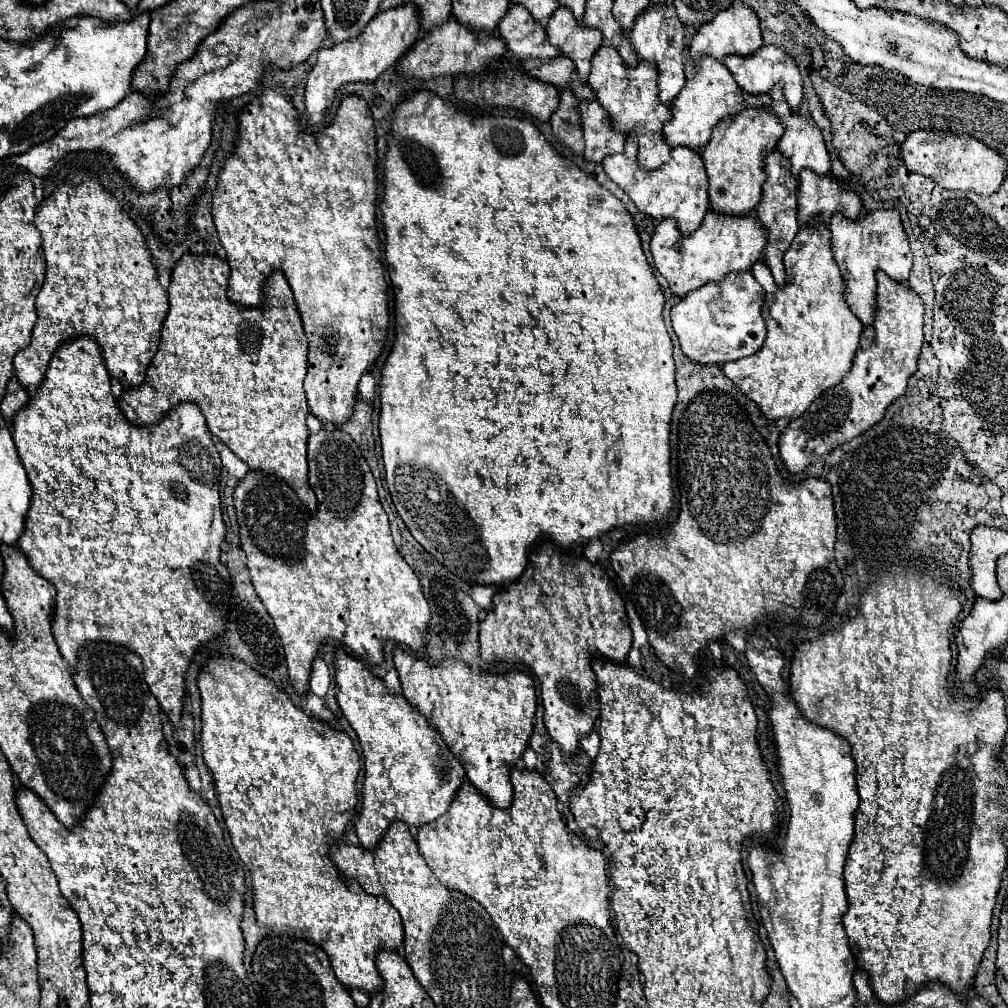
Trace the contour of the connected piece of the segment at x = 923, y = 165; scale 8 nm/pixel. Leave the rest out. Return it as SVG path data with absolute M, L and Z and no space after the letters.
M923 129L909 133L901 143L901 161L911 173L931 177L943 189L973 191L979 195L995 193L1001 187L1005 175L1005 159L1001 159L997 151L989 149L985 143L979 143L975 137L951 131Z

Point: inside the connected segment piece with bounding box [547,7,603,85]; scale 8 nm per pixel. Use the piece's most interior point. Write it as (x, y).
(578, 43)

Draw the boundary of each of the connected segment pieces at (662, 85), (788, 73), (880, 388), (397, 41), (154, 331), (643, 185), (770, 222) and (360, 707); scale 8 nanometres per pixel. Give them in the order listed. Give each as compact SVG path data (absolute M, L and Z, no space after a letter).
M663 3L663 7L647 7L643 15L635 19L635 27L631 31L631 45L639 59L651 61L657 65L659 71L659 99L663 105L671 107L677 93L683 89L685 73L683 73L683 55L685 55L685 27L679 23L679 17L675 15L675 7L671 3Z
M763 45L759 51L755 51L751 57L737 57L737 55L729 55L725 61L725 67L733 73L735 81L739 83L739 87L743 91L747 91L749 95L761 95L771 91L777 83L783 83L783 93L787 97L787 103L791 107L791 111L797 111L801 99L803 99L803 81L797 69L797 63L779 47L773 45Z
M877 271L877 311L875 311L875 323L867 329L863 329L863 337L859 343L859 349L855 353L855 363L851 371L847 373L847 379L839 383L839 387L831 387L831 391L825 391L815 403L795 421L787 425L787 429L779 437L779 453L789 469L789 473L797 475L803 473L815 455L825 455L833 451L835 447L841 447L849 439L855 439L869 431L875 423L879 423L885 417L887 407L899 397L907 393L907 381L911 373L917 371L917 359L923 345L923 301L917 297L915 291L911 291L907 285L895 283L889 279L883 271Z
M399 7L399 11L385 11L375 15L359 39L319 49L317 63L305 83L305 107L309 125L323 121L323 115L333 105L339 87L345 83L373 83L381 73L397 63L417 43L417 39L419 23L415 23L415 11L411 11L411 7Z
M73 171L71 177L67 177L67 181L37 207L35 225L41 233L47 273L37 295L37 323L33 327L31 343L27 349L15 355L17 381L27 391L35 391L35 387L39 387L45 379L45 371L55 349L67 339L89 335L101 347L109 375L123 387L137 387L143 383L147 365L157 351L161 323L169 309L167 293L157 279L143 233L129 219L117 199L107 193L91 173L85 171Z
M627 135L625 151L619 155L605 157L601 165L609 175L609 179L615 181L629 195L629 199L641 213L653 219L671 217L677 221L677 227L683 235L695 233L707 213L707 173L703 171L701 153L691 151L689 147L675 147L671 151L671 161L667 163L667 167L655 171L639 169L635 155L637 155L635 135Z
M771 151L765 159L765 173L767 181L763 183L763 199L755 209L757 221L767 231L767 245L763 251L763 263L771 269L771 275L779 287L785 285L785 269L783 269L783 255L791 247L791 241L795 239L799 231L799 223L795 219L795 207L797 207L797 179L791 179L791 163L783 159L777 151Z
M337 651L335 677L339 685L339 707L355 729L365 755L363 803L355 831L361 847L373 851L391 823L403 821L407 827L419 829L447 813L465 781L465 769L445 747L437 729L403 695L391 695L385 683L373 677L359 659Z

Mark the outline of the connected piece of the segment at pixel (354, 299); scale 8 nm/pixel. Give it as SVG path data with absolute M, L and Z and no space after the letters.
M265 89L261 97L257 97L253 103L247 105L247 109L239 115L239 141L235 147L235 153L225 161L221 173L219 173L219 185L215 189L213 195L213 221L217 227L217 235L219 241L223 245L223 249L227 251L227 263L231 267L231 277L229 277L229 289L227 295L229 299L237 305L237 307L259 307L263 303L263 287L265 281L271 277L271 273L281 271L295 295L295 303L297 309L305 321L305 335L309 339L309 369L307 369L307 377L305 377L305 393L307 393L307 401L311 407L311 413L327 423L333 425L343 425L351 419L353 411L355 411L355 403L357 403L357 385L361 381L361 377L375 365L375 361L379 359L383 347L385 347L385 339L387 339L387 329L389 329L389 295L387 295L387 281L385 281L385 267L381 263L381 241L377 235L377 219L375 219L375 209L377 209L377 147L375 147L375 127L373 127L373 117L371 111L367 107L367 103L357 97L357 95L349 95L341 101L339 109L337 109L337 117L335 121L321 133L309 135L303 133L303 129L299 127L299 113L293 107L291 99L287 95L283 95L283 89Z

